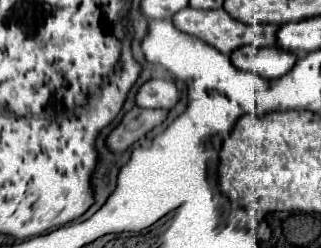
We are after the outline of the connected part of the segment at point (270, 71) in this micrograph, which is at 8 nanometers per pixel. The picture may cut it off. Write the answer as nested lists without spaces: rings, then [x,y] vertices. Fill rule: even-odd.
[[[242,46],[234,50],[234,54],[230,54],[230,60],[240,70],[248,70],[262,78],[272,80],[288,74],[298,62],[298,56],[278,46],[272,46],[272,48]]]

